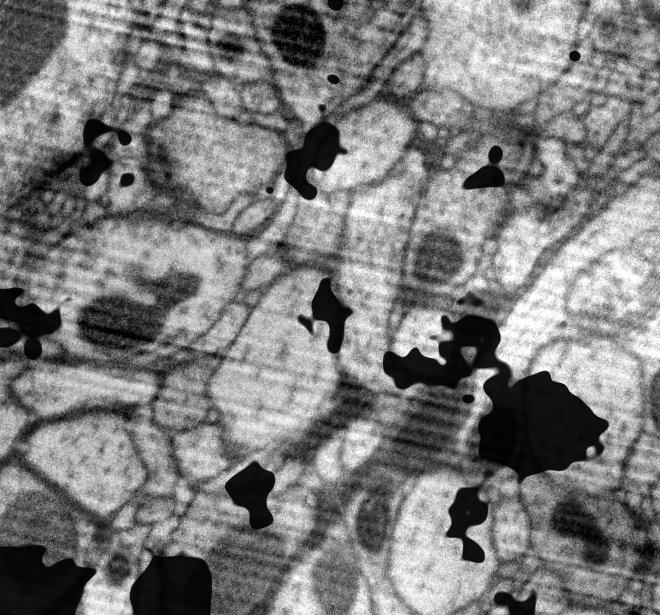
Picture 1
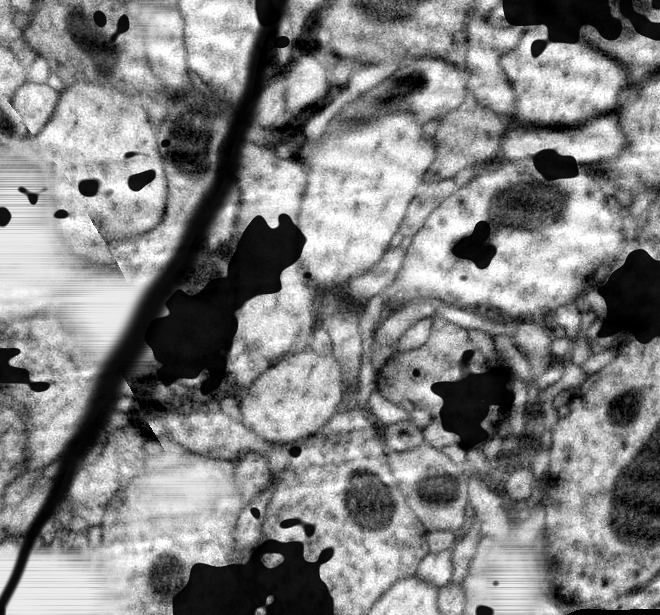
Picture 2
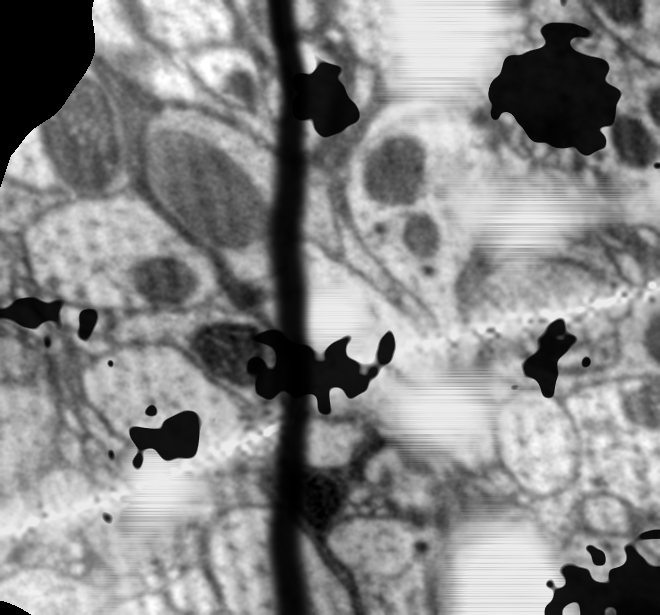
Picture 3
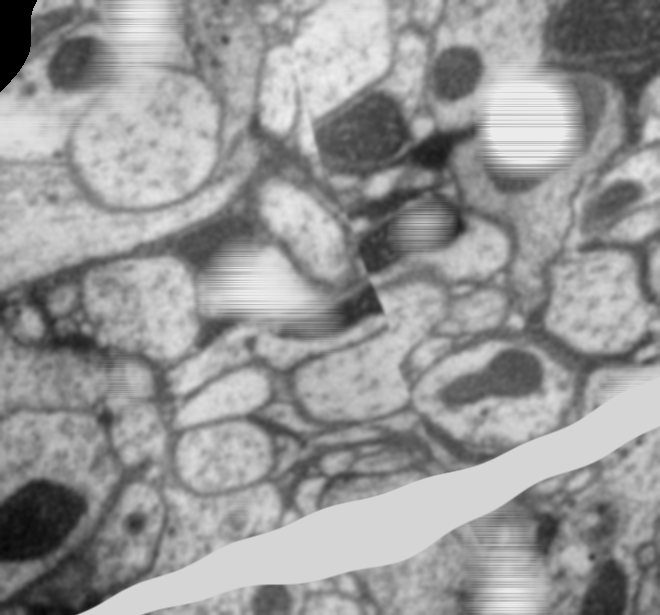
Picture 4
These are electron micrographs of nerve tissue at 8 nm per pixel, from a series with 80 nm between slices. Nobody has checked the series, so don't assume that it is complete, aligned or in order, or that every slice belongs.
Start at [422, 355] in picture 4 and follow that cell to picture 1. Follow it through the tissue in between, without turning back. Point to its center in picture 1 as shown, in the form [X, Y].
[221, 336]

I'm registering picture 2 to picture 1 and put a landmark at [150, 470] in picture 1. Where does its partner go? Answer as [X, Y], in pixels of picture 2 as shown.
[500, 60]

